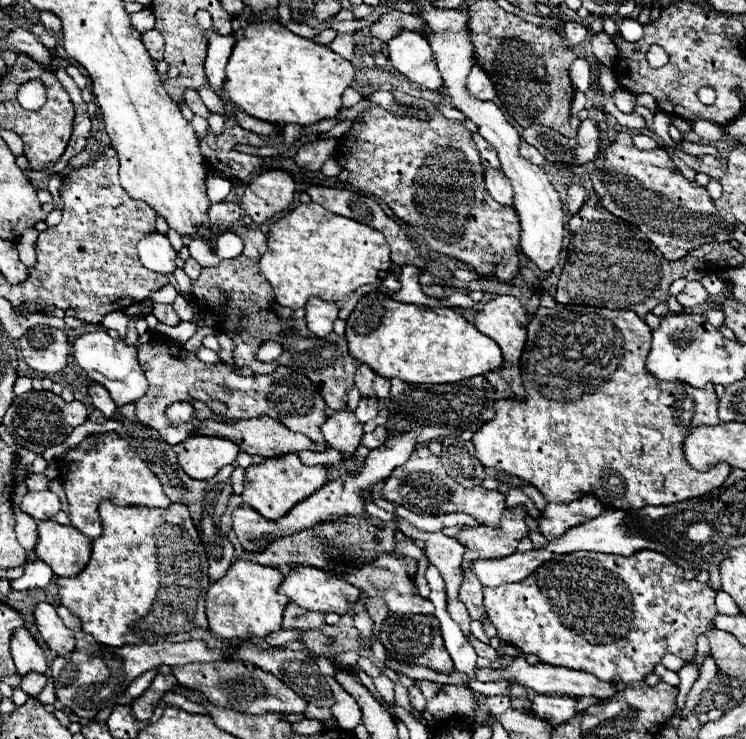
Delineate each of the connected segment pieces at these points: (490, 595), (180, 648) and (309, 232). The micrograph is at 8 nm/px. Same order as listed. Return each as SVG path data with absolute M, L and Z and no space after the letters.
M588 551L566 553L566 555L560 555L552 561L546 561L544 565L540 565L540 569L536 569L536 573L532 573L532 577L526 577L526 581L512 583L512 585L500 585L500 587L484 587L486 613L488 613L488 619L492 621L492 625L498 629L500 641L506 641L506 643L518 647L522 653L534 653L540 659L540 663L554 665L554 667L582 669L586 673L596 675L602 681L610 681L610 683L618 683L618 685L642 683L646 679L646 675L654 673L654 667L660 663L660 659L666 653L674 653L686 661L692 661L696 655L696 639L700 635L706 635L714 627L714 617L718 613L716 605L714 605L714 597L716 597L714 589L710 589L706 583L686 581L684 569L658 551L638 551L632 557L612 557L612 555L588 553Z
M56 603L56 613L62 617L62 621L74 631L76 637L76 649L70 659L56 657L50 663L50 675L54 679L56 687L56 699L70 709L80 719L94 719L98 711L114 707L118 703L118 693L124 693L128 685L140 677L142 673L156 669L160 665L188 665L188 663L206 663L206 661L218 661L224 659L224 653L220 649L208 649L204 641L184 641L184 643L142 643L142 645L126 645L124 649L104 649L104 645L96 645L92 637L88 637L82 631L80 619L72 615L62 603Z
M302 203L280 217L270 227L268 247L260 261L260 271L270 281L276 303L292 311L304 307L312 295L324 301L338 301L360 285L376 285L380 273L392 269L390 247L380 231L334 215L318 203Z

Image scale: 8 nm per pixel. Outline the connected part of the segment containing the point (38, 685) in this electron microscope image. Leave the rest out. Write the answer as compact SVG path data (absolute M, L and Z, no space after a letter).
M30 673L28 677L22 679L22 689L30 693L38 693L44 685L46 685L46 675L40 675L40 673Z

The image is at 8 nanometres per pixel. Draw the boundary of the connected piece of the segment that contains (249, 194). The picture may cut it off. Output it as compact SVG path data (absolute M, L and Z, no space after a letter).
M264 171L254 175L244 187L242 207L254 223L264 223L270 217L288 209L294 199L296 183L286 171Z

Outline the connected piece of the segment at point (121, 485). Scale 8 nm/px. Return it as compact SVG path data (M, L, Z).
M98 433L86 437L80 445L66 451L66 455L58 461L58 467L58 479L64 485L68 499L70 523L90 539L98 539L102 535L102 525L98 521L98 503L104 499L124 507L164 509L172 505L160 485L160 479L138 457L136 449L116 433Z

